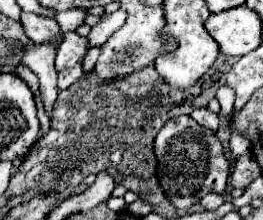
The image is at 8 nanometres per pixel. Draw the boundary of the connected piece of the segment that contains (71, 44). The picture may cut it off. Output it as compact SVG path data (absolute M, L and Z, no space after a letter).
M76 31L66 33L62 45L56 49L56 71L58 71L58 89L70 87L74 81L78 81L82 71L82 61L90 49L88 37L78 35Z

